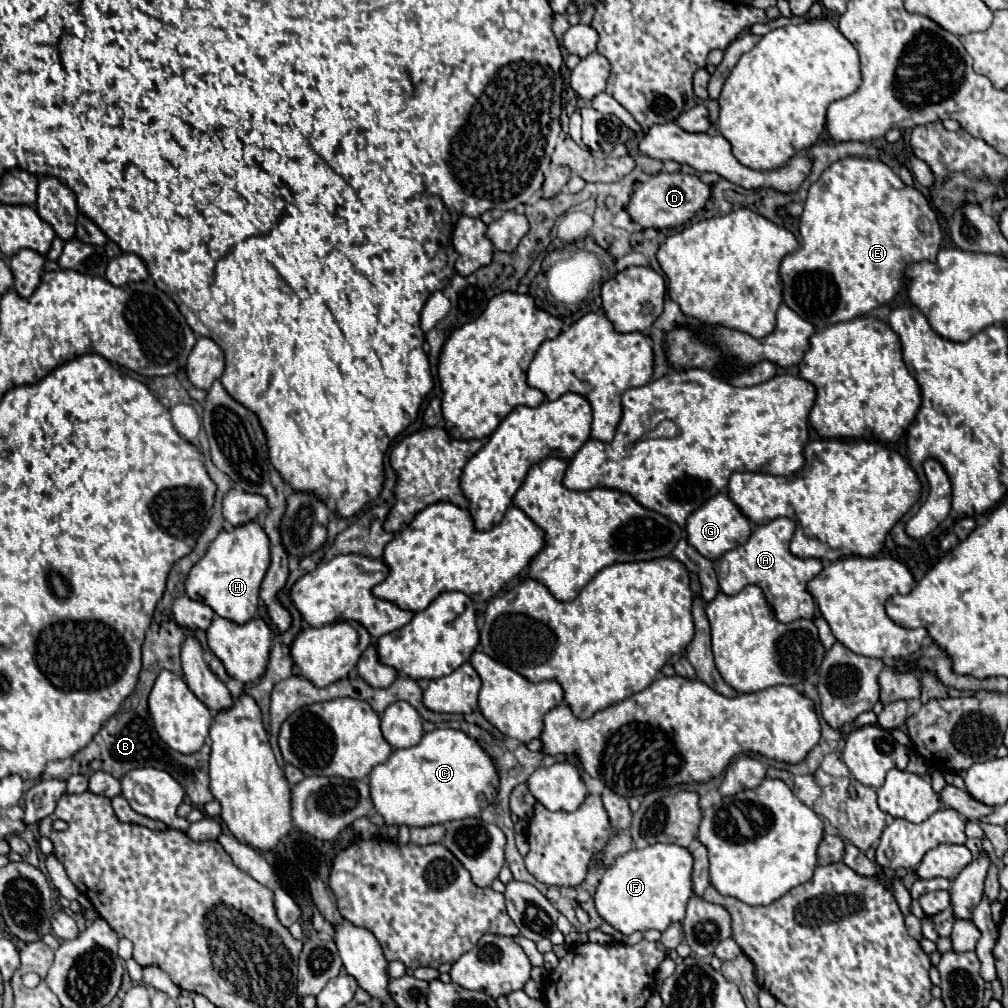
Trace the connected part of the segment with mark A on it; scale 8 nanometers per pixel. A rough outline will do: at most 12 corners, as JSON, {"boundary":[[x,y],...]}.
{"boundary":[[776,518],[718,560],[720,590],[756,584],[774,616],[814,618],[816,558],[790,554],[796,524]]}

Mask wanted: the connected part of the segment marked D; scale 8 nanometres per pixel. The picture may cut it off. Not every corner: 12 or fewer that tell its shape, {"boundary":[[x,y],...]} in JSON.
{"boundary":[[660,172],[626,210],[642,228],[686,224],[710,200],[698,176]]}

